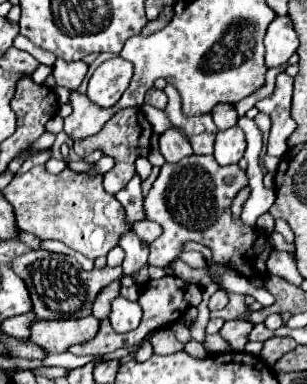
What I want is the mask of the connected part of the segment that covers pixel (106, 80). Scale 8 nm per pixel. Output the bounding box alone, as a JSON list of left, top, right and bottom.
[86,56,132,108]

